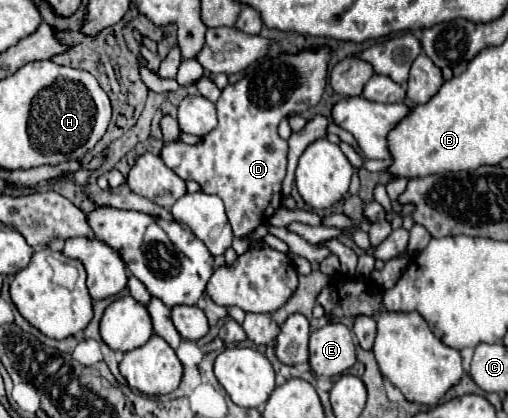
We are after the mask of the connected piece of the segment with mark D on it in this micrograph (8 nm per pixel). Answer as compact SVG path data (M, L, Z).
M327 48L303 50L299 54L281 54L277 58L263 58L253 68L249 68L239 82L229 84L221 92L217 100L219 126L203 138L201 146L189 146L185 142L165 144L161 160L183 180L195 180L203 192L215 194L225 202L225 210L237 238L251 238L253 230L259 224L267 222L281 206L281 182L287 170L287 142L279 138L277 126L283 118L313 108L321 100L327 82L327 64Z

